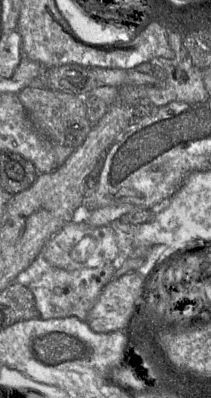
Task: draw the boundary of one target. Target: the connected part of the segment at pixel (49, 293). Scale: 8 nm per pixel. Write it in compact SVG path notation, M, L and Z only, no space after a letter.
M39 255L18 275L16 281L27 284L34 295L42 320L77 317L86 321L102 289L113 279L116 270L117 262L107 262L95 268L65 270L51 266Z

